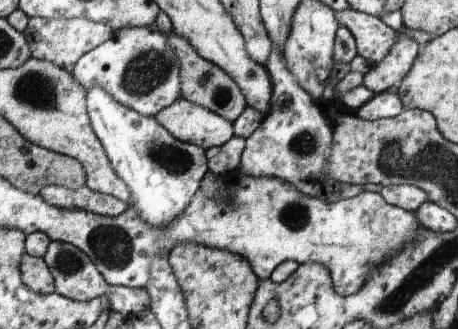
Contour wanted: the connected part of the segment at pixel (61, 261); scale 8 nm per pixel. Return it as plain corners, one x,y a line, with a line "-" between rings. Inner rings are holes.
51,240
43,259
55,277
59,295
84,302
105,294
108,284
103,273
77,246

